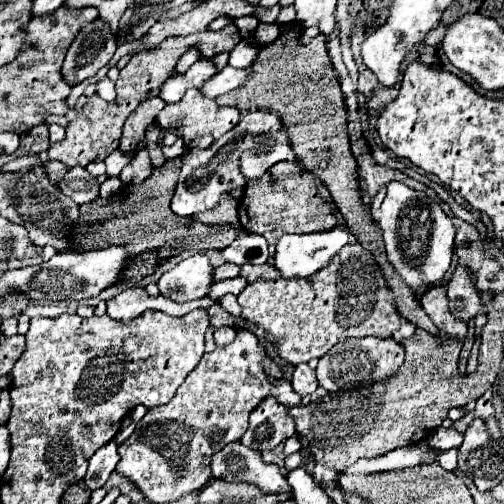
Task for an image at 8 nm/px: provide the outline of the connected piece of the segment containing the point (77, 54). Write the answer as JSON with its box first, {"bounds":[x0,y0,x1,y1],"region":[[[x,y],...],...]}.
{"bounds":[61,20,117,86],"region":[[[95,20],[93,24],[87,24],[73,40],[65,56],[61,68],[63,80],[69,86],[73,86],[77,82],[95,76],[97,70],[111,60],[115,50],[117,50],[117,42],[109,24],[105,24],[103,20]]]}

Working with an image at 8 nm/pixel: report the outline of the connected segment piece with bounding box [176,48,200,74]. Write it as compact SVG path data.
M189 48L183 56L181 56L177 66L176 72L178 74L185 73L197 60L200 58L200 53L197 48Z

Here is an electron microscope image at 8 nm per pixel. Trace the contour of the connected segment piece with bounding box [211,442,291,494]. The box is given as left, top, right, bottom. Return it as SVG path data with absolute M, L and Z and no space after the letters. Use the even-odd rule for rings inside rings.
M233 442L213 454L211 470L213 478L225 482L251 482L269 494L285 494L291 490L277 464L265 464L259 452L253 452L241 442Z

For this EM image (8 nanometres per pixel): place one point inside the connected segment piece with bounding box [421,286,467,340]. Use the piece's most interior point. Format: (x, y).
(434, 301)

